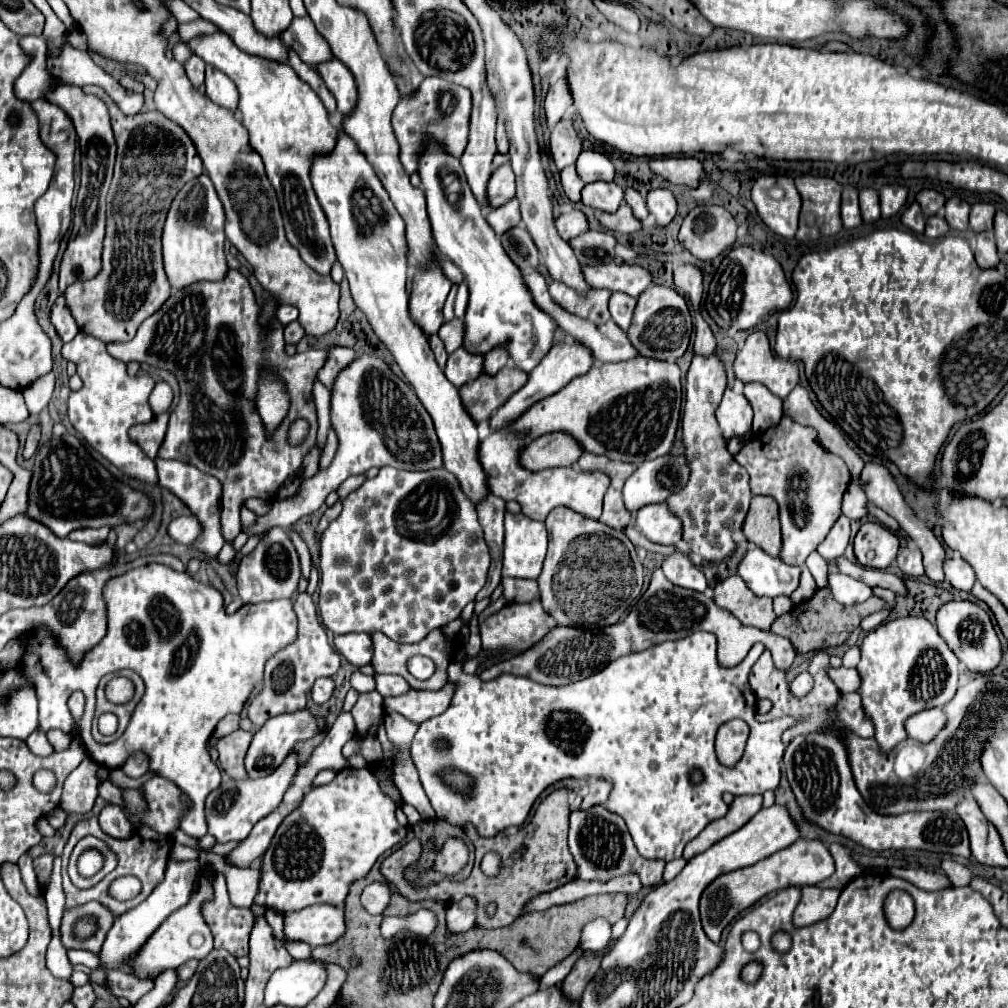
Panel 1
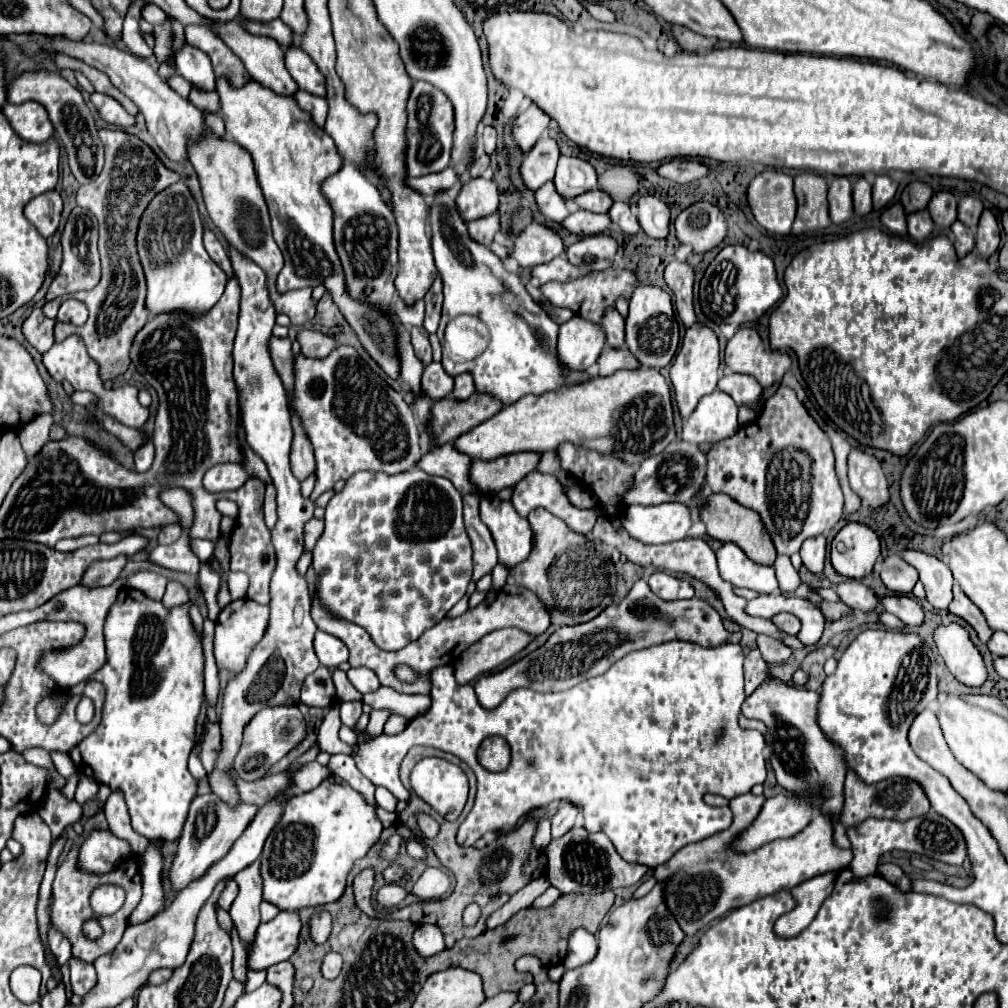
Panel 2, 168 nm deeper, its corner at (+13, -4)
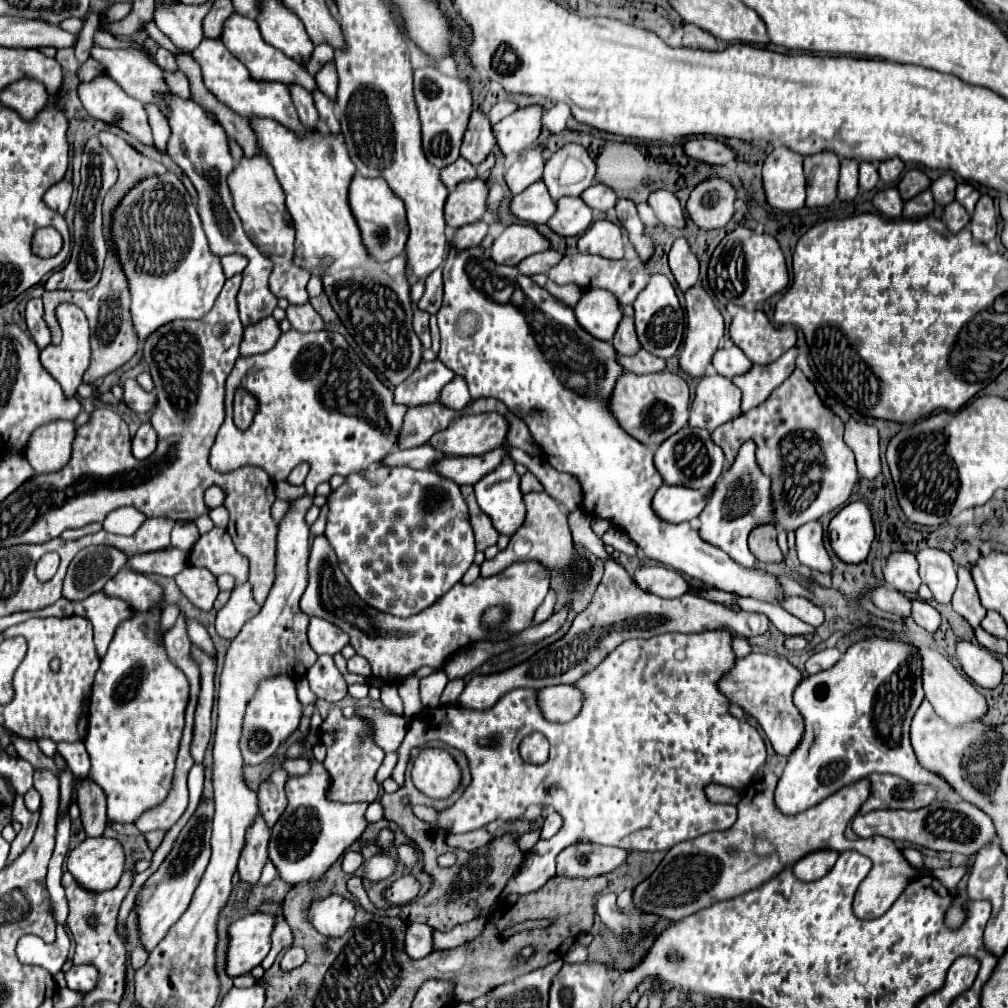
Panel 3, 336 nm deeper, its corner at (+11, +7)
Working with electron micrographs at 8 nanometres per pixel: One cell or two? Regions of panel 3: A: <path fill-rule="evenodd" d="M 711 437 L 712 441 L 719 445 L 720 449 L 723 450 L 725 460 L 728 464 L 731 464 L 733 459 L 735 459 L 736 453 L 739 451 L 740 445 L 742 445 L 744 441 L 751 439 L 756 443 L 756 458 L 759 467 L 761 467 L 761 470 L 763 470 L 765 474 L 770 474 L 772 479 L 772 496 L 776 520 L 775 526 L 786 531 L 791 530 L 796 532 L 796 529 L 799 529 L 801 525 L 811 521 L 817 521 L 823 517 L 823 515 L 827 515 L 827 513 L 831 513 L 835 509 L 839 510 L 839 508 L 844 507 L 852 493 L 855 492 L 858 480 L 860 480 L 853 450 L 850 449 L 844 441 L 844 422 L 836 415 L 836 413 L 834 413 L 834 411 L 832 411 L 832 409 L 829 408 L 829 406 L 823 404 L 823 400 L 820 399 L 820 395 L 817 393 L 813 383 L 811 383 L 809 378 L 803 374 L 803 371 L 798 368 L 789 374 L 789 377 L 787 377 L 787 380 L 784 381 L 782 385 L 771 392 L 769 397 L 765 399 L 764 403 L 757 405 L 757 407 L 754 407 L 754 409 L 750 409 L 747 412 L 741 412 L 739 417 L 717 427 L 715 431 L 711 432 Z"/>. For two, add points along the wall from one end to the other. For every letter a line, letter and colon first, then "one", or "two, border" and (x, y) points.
A: one

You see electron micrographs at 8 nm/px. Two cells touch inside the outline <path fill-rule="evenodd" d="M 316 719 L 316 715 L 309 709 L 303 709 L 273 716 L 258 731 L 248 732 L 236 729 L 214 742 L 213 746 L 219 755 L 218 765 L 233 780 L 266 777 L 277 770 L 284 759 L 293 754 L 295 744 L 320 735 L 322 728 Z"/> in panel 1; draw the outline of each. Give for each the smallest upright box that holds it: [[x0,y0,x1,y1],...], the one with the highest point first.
[[245,709,322,779],[213,729,253,780]]

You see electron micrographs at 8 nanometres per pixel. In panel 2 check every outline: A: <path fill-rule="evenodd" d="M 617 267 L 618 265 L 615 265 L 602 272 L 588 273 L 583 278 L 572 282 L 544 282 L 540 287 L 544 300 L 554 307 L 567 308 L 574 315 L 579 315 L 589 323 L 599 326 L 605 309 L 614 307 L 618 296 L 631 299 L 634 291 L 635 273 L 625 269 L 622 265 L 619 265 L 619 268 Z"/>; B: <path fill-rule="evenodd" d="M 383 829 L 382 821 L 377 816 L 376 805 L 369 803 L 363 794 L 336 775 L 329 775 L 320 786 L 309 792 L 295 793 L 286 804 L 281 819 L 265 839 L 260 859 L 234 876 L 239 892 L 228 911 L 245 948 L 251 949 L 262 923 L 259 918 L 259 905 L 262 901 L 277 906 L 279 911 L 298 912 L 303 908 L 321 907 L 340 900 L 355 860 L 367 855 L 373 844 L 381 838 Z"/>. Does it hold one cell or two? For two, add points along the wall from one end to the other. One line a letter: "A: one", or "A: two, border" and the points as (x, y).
A: one
B: two, border (260, 859), (259, 872), (262, 900)

